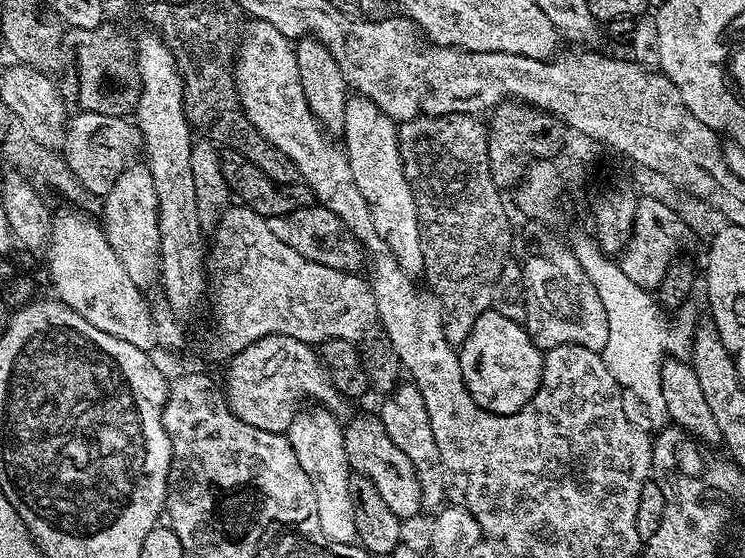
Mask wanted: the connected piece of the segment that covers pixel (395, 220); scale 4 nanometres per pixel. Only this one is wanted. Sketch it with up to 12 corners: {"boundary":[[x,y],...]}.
{"boundary":[[349,95],[342,147],[386,246],[423,273],[397,121]]}

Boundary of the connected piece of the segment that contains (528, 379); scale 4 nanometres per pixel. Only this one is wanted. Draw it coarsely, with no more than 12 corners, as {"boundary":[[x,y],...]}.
{"boundary":[[481,314],[458,348],[482,410],[534,398],[544,352],[521,321]]}

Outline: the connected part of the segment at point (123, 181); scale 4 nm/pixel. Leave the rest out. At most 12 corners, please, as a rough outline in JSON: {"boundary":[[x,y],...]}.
{"boundary":[[147,163],[103,197],[102,227],[141,290],[160,274],[160,207]]}

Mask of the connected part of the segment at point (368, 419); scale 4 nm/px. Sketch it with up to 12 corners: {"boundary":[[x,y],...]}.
{"boundary":[[379,415],[343,430],[348,467],[402,522],[422,512],[410,458]]}

